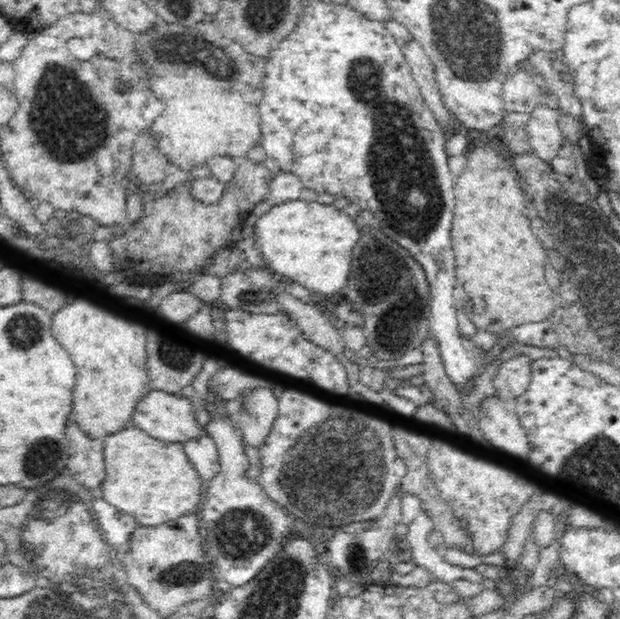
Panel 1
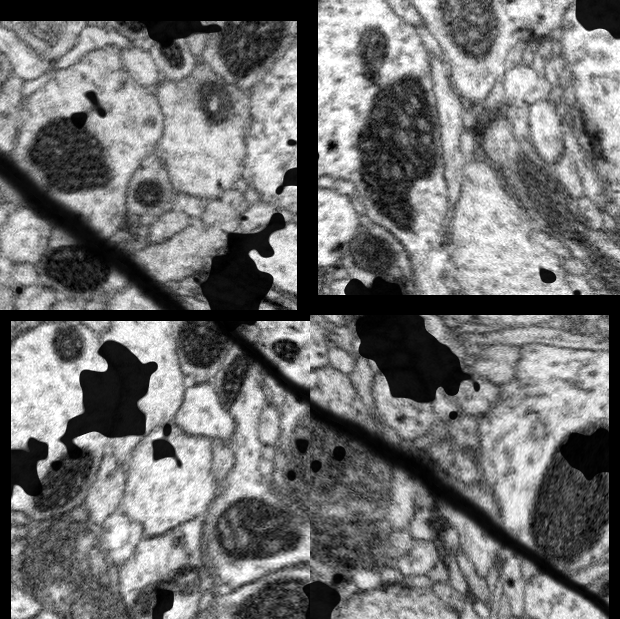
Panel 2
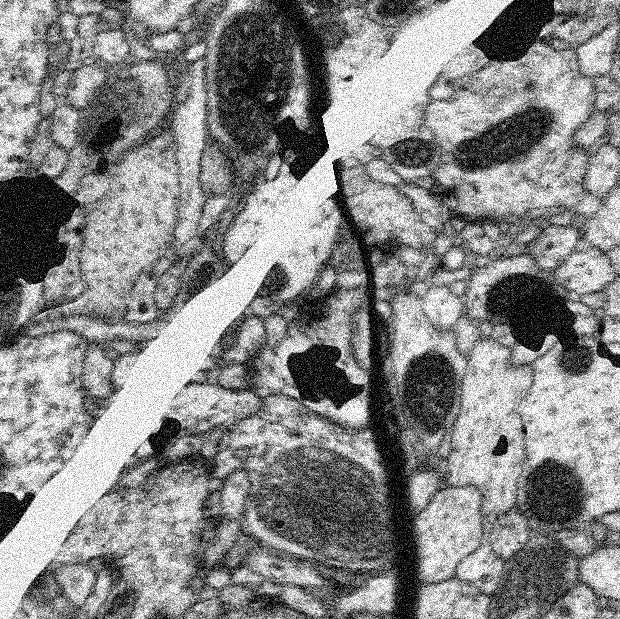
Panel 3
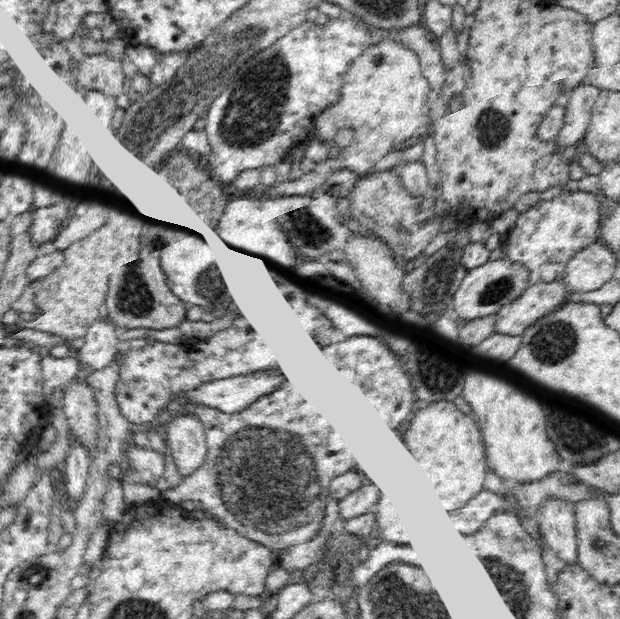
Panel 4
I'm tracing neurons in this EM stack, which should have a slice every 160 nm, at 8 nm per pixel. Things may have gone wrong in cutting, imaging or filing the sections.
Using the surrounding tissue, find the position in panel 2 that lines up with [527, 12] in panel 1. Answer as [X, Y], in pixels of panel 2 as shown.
[523, 0]

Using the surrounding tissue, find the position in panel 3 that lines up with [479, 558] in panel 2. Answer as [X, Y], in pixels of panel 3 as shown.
[140, 568]

